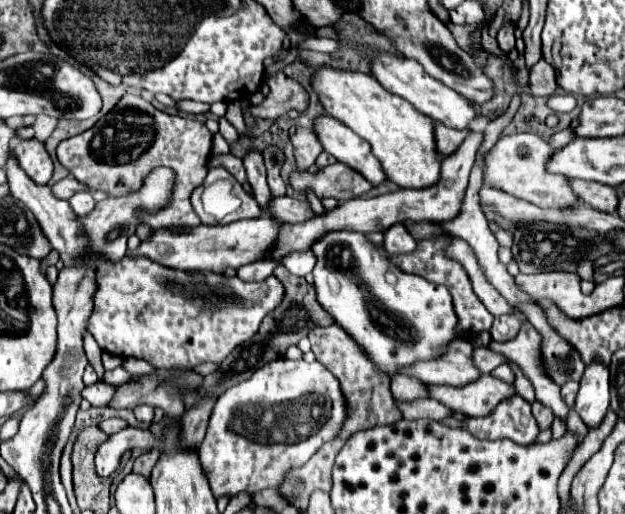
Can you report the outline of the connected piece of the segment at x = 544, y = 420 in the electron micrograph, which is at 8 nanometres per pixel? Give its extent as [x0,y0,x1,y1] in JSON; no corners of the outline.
[531,402,553,430]

